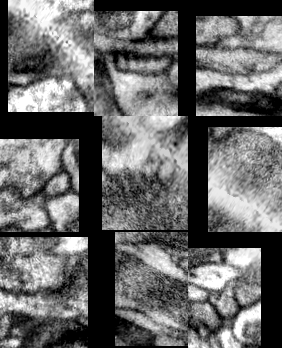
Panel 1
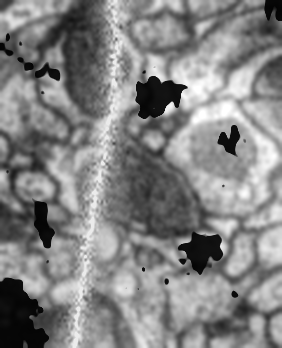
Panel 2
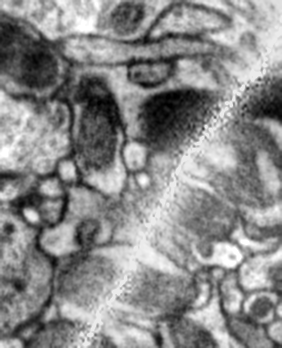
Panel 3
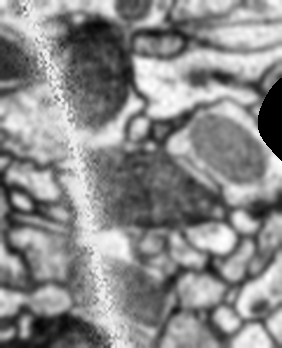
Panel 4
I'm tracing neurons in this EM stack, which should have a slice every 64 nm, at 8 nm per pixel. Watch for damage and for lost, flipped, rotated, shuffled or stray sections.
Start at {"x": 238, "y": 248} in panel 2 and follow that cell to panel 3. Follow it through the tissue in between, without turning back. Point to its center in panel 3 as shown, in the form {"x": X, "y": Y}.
{"x": 233, "y": 296}

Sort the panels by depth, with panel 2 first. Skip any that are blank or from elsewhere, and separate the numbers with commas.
2, 4, 1, 3

